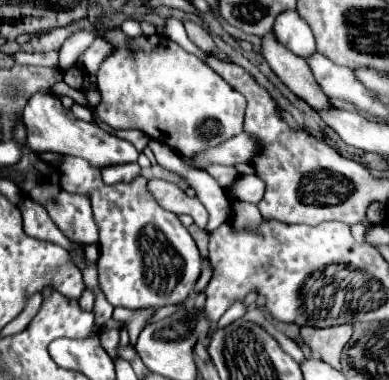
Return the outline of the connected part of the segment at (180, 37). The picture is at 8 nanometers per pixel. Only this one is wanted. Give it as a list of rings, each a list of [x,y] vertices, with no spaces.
[[[167,16],[167,18],[165,18],[163,32],[165,32],[165,36],[169,36],[173,42],[177,42],[181,48],[185,48],[187,52],[191,52],[191,54],[199,56],[201,60],[205,60],[205,54],[187,38],[185,28],[183,28],[183,24],[181,24],[181,20],[179,20],[177,16]]]

